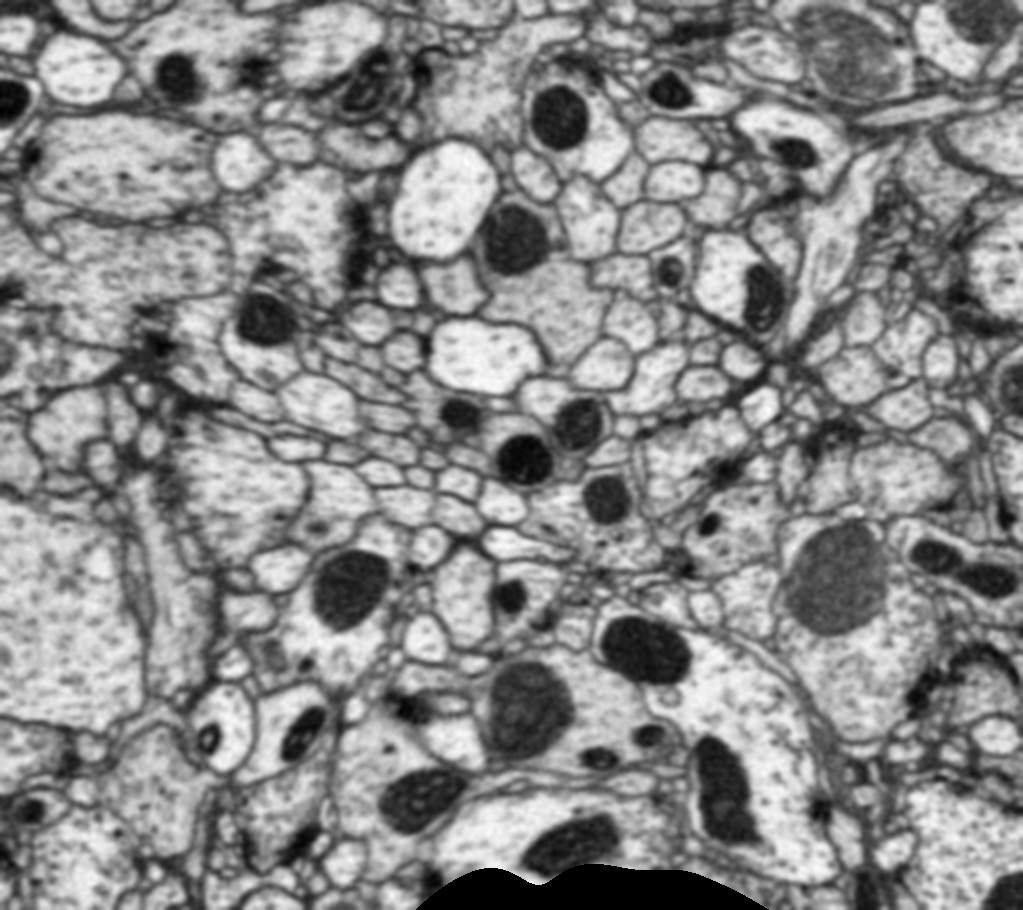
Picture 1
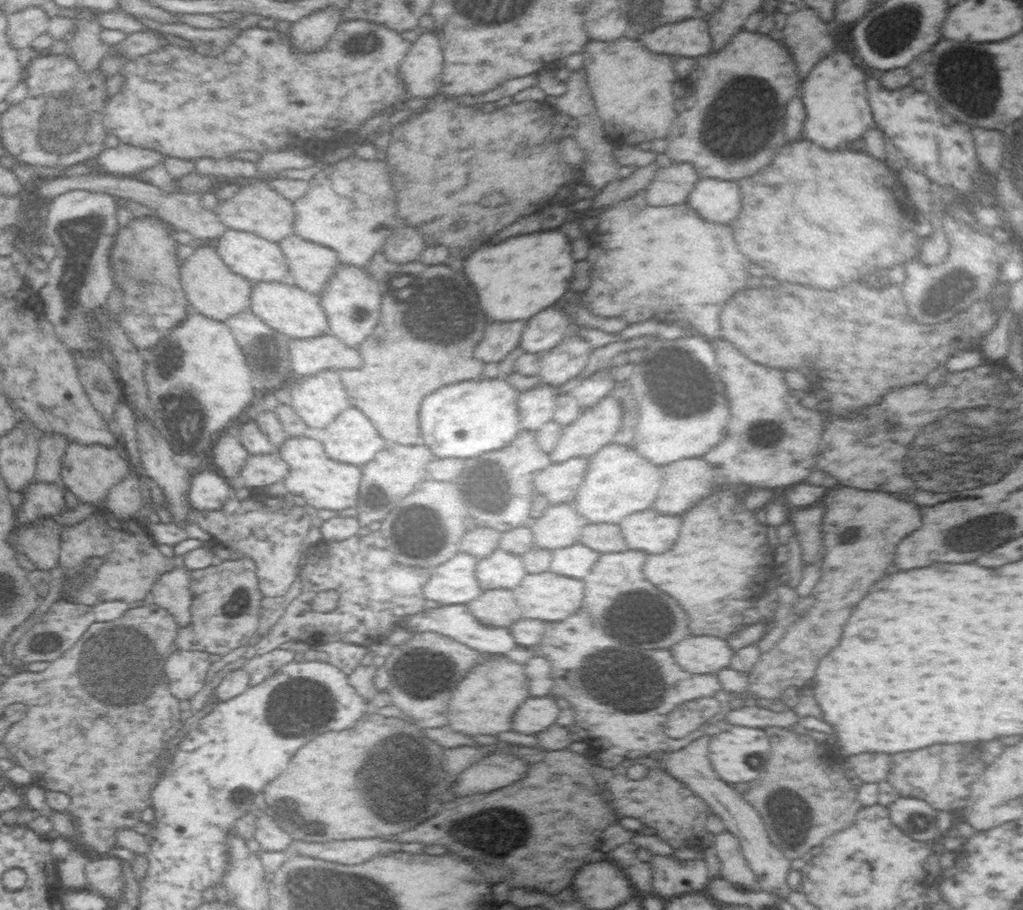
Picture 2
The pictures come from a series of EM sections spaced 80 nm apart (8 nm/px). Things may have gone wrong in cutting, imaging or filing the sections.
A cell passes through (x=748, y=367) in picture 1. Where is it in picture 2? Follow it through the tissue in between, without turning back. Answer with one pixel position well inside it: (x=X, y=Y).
(x=230, y=455)

